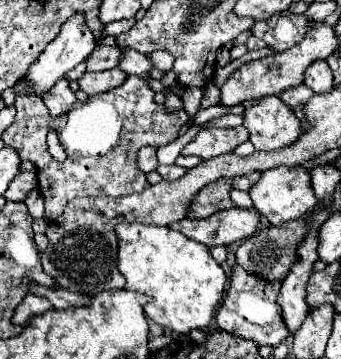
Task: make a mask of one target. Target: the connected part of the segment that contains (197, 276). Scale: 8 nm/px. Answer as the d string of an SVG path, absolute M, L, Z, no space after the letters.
M119 223L115 233L119 243L117 269L125 277L125 289L133 289L147 295L145 315L153 319L157 325L167 327L171 331L185 333L185 335L191 329L205 329L215 317L215 311L223 301L223 291L227 283L227 275L217 265L217 261L209 255L209 247L169 227L155 227L155 225L143 225L143 223Z

